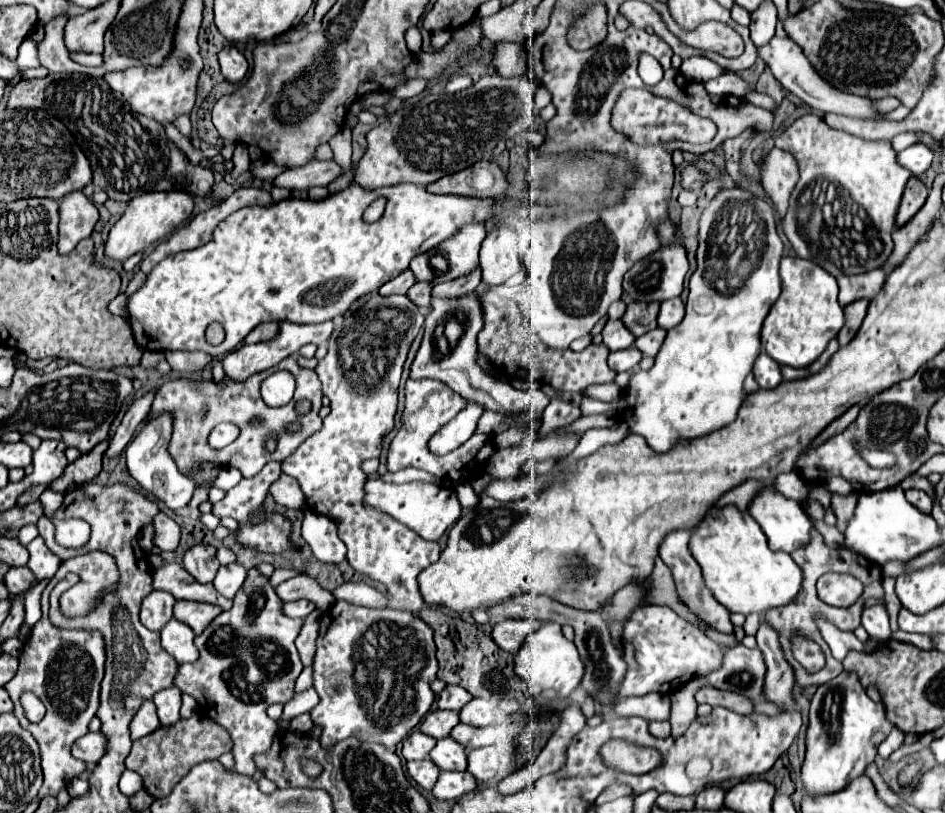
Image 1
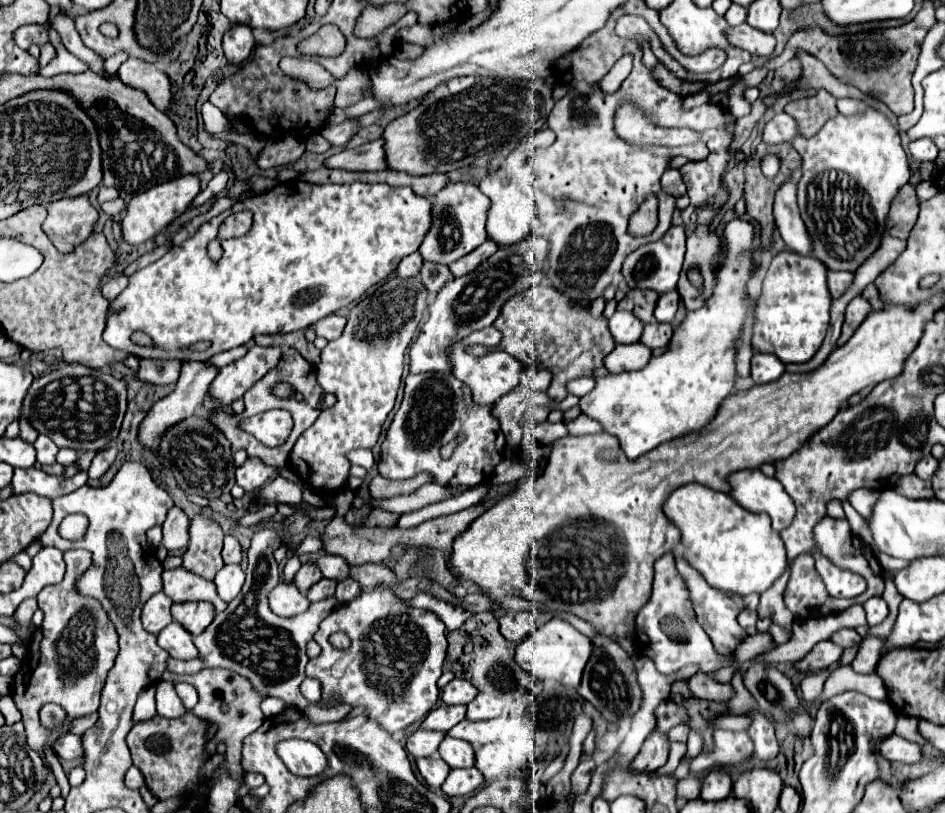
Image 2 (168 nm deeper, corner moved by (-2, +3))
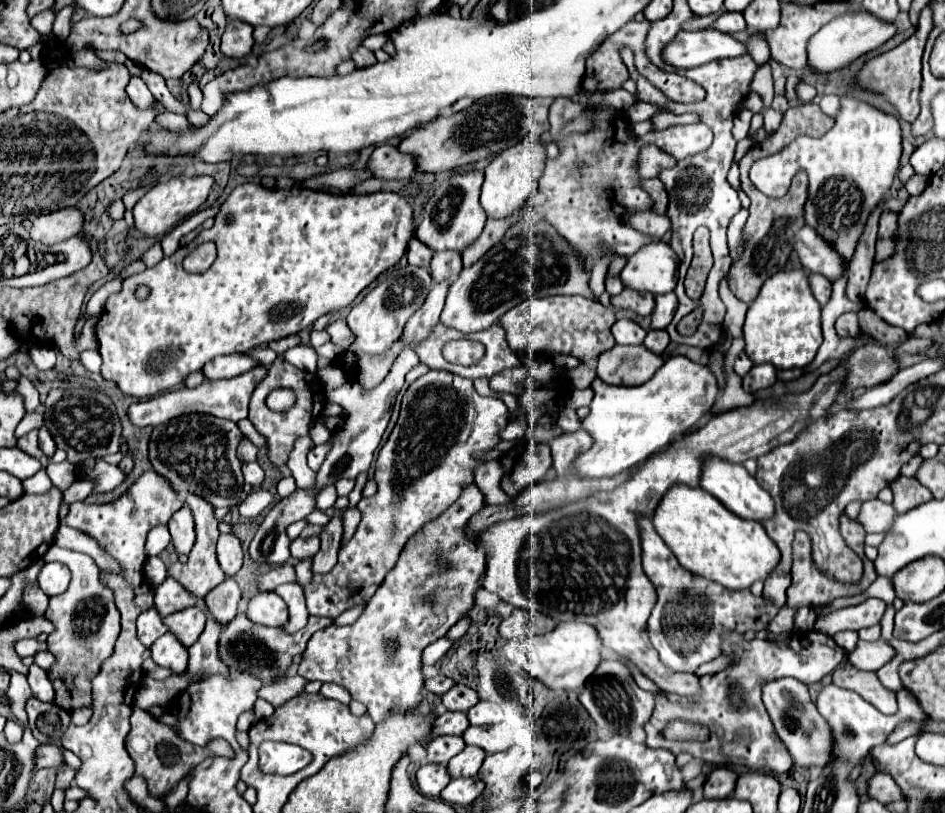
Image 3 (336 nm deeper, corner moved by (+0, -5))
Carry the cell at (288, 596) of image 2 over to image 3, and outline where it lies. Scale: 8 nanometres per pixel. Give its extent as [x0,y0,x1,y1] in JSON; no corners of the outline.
[246,591,286,627]

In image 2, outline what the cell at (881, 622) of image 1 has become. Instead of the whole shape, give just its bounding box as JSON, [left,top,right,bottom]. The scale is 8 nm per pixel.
[862,597,888,627]

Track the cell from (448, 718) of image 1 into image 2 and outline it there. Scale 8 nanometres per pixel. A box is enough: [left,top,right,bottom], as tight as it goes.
[422,705,466,733]

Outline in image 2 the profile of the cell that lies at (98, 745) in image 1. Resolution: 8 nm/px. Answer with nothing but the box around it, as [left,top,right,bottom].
[54,733,82,761]

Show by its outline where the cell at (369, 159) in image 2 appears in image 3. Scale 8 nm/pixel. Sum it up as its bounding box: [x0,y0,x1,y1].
[364,143,416,179]

